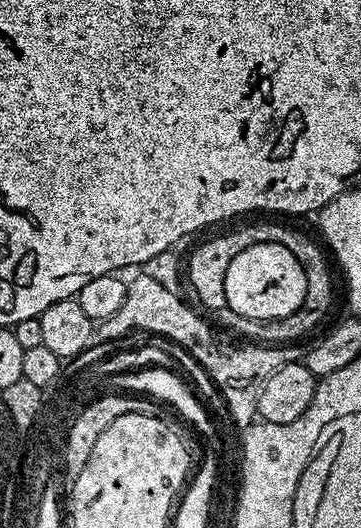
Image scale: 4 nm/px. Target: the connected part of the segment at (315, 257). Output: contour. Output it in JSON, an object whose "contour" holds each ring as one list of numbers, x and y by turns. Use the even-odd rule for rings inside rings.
{"contour":[[244,225,241,229,232,229,229,233,220,233,209,241,203,241,201,240,186,257,186,261,216,261,216,269,204,269,204,273,196,269,196,282,190,286,191,292,196,293,196,301,201,306,208,302,208,273,226,273,226,267,230,267,230,259,234,259,238,251,246,251,246,247,254,247,258,243,278,243,286,247,286,251,294,255,294,259,298,259,308,280,304,306,300,308,299,313,290,314,282,322,283,328,288,328,288,337,292,340,289,342,296,343,299,337,306,336,327,315,328,308,332,305,332,273,328,270,329,258,325,250,323,248,320,250,306,234,299,233,296,229,287,229,284,225]]}

